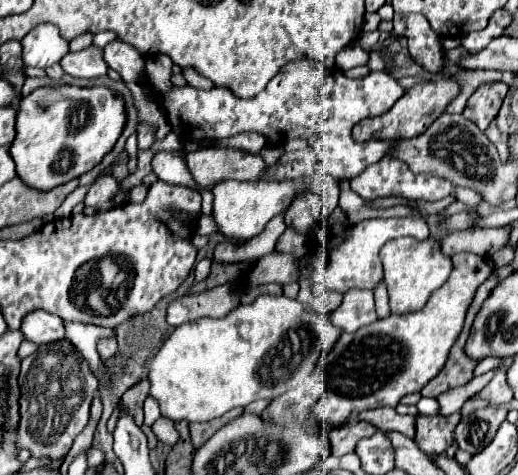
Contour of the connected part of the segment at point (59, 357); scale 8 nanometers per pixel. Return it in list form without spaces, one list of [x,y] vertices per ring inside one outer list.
[[[61,339],[41,345],[37,353],[21,361],[19,387],[21,419],[17,427],[17,449],[29,449],[35,459],[63,459],[89,421],[89,407],[99,387],[97,377],[89,371],[87,361],[77,349],[67,339]]]

